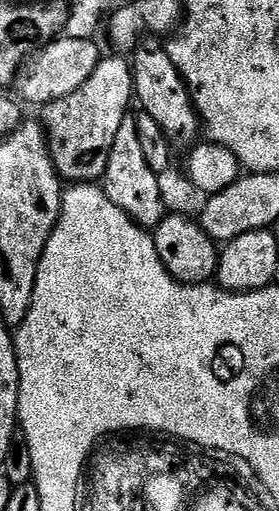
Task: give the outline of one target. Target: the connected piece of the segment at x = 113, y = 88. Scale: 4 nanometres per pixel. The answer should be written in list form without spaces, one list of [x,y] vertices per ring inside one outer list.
[[[114,54],[99,59],[96,70],[76,94],[68,94],[68,98],[53,100],[51,104],[45,105],[46,112],[40,117],[41,123],[46,130],[46,144],[50,147],[50,157],[54,163],[54,168],[58,171],[59,177],[66,182],[98,182],[101,181],[102,175],[106,173],[108,166],[108,154],[112,150],[112,141],[116,139],[116,133],[120,130],[120,122],[131,111],[130,100],[135,99],[134,94],[134,69],[131,61],[126,60],[125,55]]]

